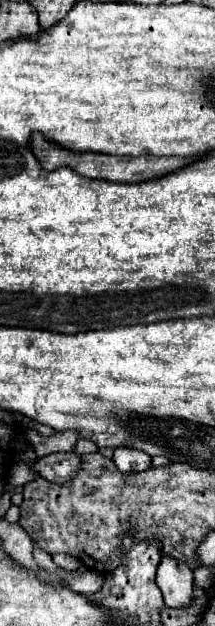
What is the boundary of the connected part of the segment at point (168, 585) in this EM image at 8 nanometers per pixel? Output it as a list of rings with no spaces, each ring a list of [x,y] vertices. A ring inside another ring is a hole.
[[[164,555],[158,565],[156,583],[164,593],[164,605],[168,607],[184,607],[192,599],[192,569],[170,557]]]

